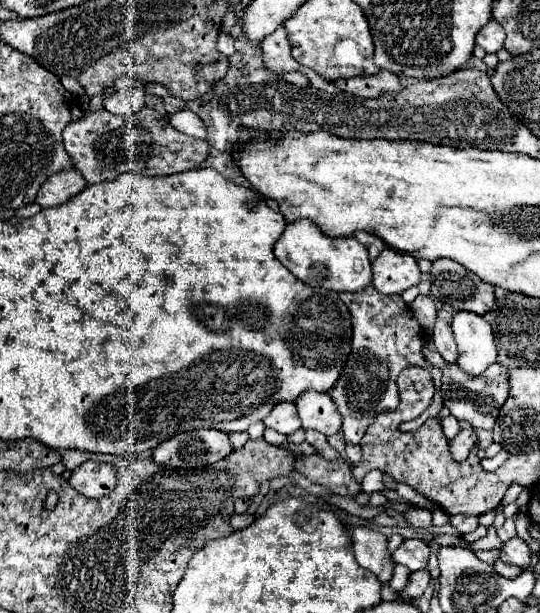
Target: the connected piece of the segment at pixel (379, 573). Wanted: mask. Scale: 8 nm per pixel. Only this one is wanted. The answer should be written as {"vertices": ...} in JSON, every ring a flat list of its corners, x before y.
{"vertices":[[352,525,350,539,356,561,372,571,382,583,388,583,392,577,392,559,386,549,386,535,362,525]]}

